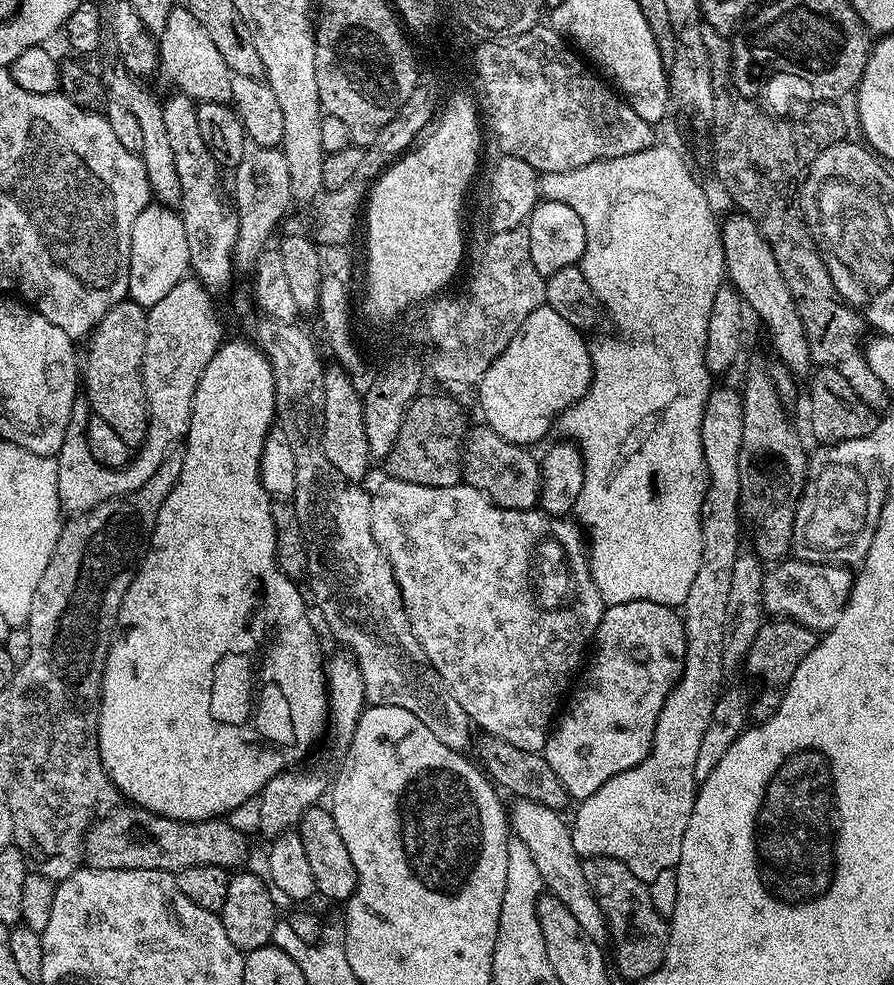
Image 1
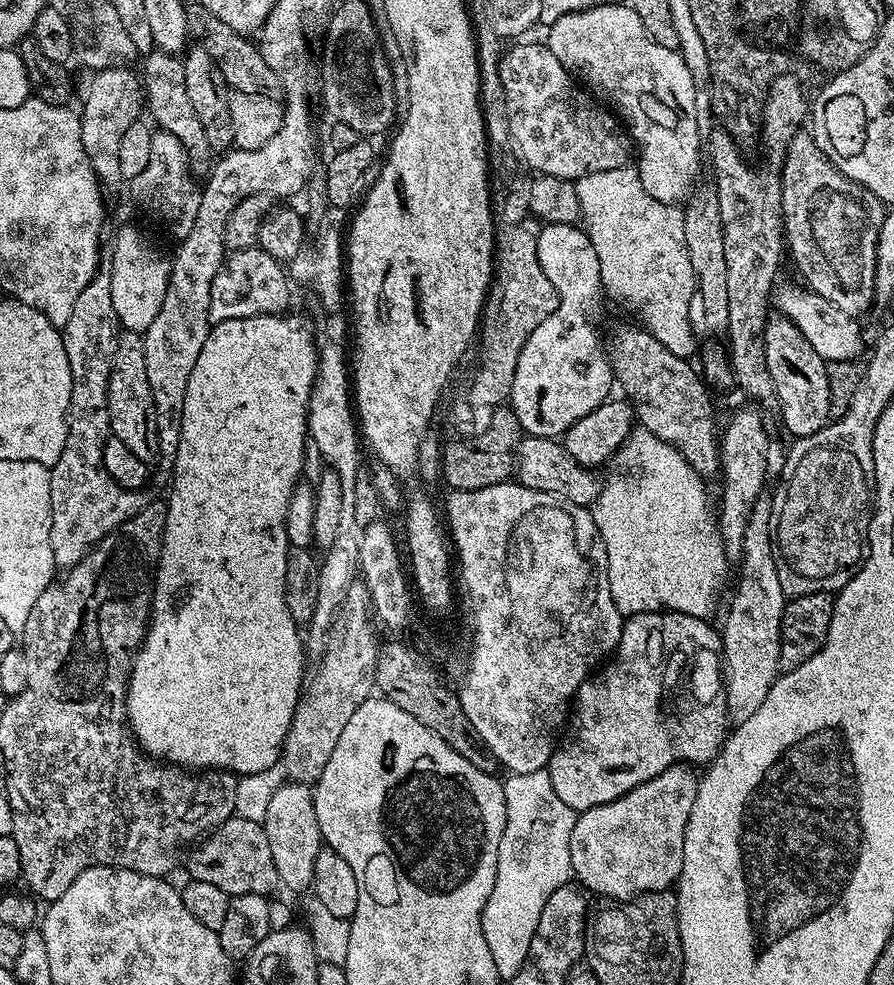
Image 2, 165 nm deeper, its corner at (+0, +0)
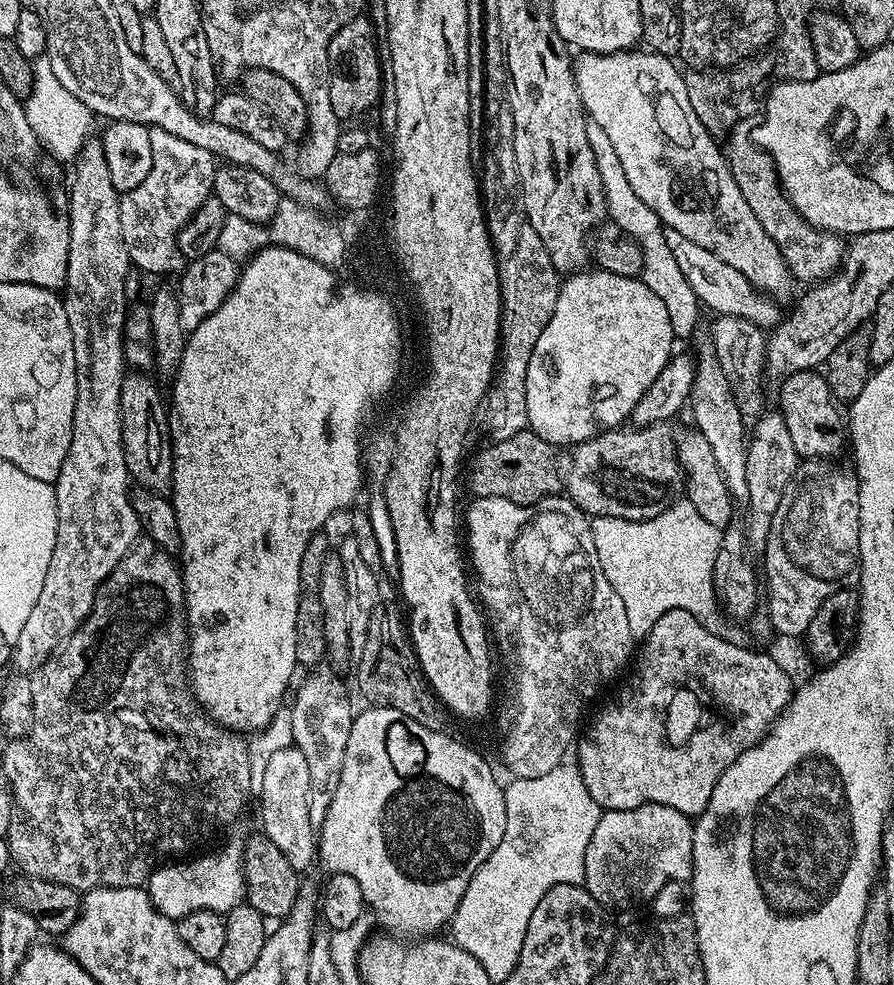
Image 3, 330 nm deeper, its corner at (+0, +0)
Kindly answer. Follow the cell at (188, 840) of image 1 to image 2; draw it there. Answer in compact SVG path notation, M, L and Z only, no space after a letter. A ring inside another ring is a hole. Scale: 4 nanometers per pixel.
M238 815L230 817L220 828L215 828L199 841L198 846L187 853L186 864L187 860L187 875L191 879L214 882L214 886L218 886L218 890L230 898L242 894L271 897L272 891L281 887L278 870L274 870L274 857L270 854L270 842L266 842L263 823L246 821Z

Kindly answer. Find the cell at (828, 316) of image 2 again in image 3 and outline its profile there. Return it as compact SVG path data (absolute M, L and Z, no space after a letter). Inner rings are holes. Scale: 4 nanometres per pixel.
M668 228L664 233L666 246L670 246L670 254L674 254L674 262L678 262L678 270L682 270L682 278L690 282L690 290L694 290L697 300L705 309L713 308L713 313L734 318L746 318L746 322L754 322L754 326L771 330L780 323L781 305L773 297L765 296L756 289L734 266L726 266L722 258L714 258L710 250L702 250L698 242L690 242L690 238L682 238L678 230Z

